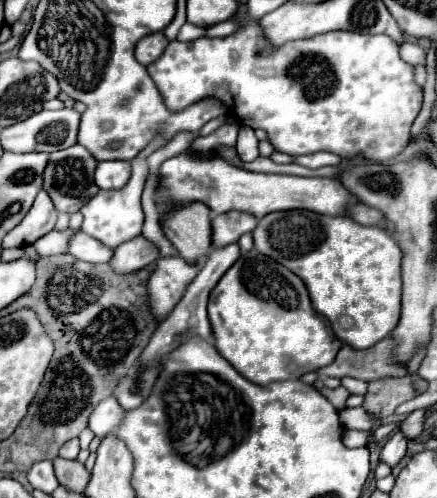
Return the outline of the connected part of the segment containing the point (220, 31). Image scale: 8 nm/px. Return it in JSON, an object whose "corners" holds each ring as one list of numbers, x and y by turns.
{"corners":[[227,20,223,24,215,24,215,28,205,28,205,32,207,32,209,38,213,38,213,36,229,36,235,30,237,30,237,24,231,22,231,20]]}

